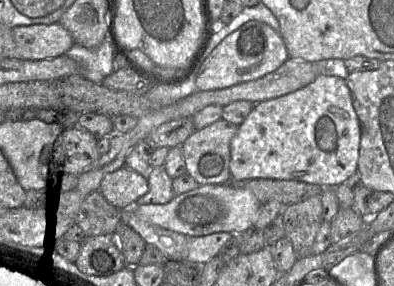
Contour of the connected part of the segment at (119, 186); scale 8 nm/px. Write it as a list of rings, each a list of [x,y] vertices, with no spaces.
[[[124,166],[107,174],[102,180],[98,191],[113,206],[125,210],[132,208],[148,190],[147,178]]]

